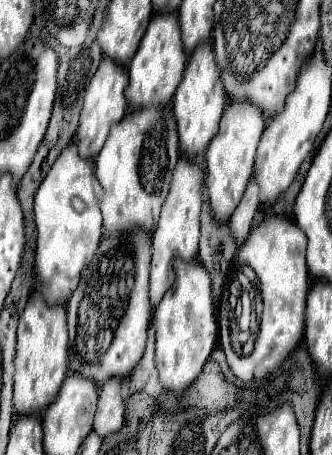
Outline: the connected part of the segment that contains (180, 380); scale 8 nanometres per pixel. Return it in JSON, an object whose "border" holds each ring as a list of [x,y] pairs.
{"border":[[[175,260],[175,284],[153,312],[155,326],[155,364],[163,388],[173,392],[183,392],[195,382],[205,360],[217,346],[217,318],[211,292],[211,278],[199,260],[183,262]]]}

